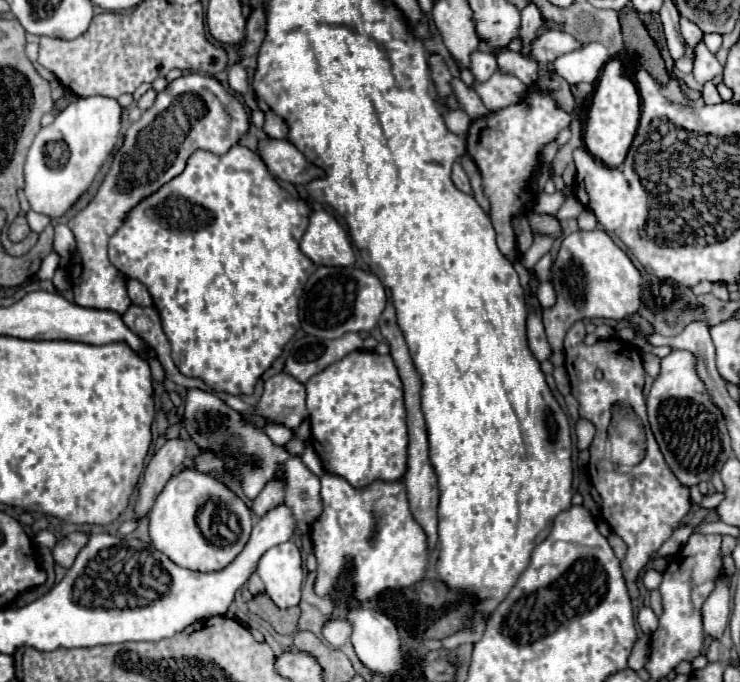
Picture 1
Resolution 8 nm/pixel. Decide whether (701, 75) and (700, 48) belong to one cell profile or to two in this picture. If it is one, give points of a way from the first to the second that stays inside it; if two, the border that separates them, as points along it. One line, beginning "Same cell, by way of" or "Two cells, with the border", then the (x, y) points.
Same cell, by way of (701, 62)

